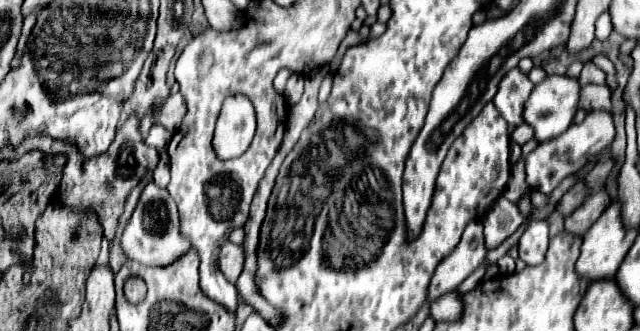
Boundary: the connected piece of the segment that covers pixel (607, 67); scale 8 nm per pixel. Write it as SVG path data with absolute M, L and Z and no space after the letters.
M595 54L593 58L591 58L591 62L597 66L597 68L601 68L601 70L605 70L607 72L607 84L609 84L609 88L613 90L617 84L615 84L615 68L613 68L613 62L607 58L607 56L603 56L603 54Z

